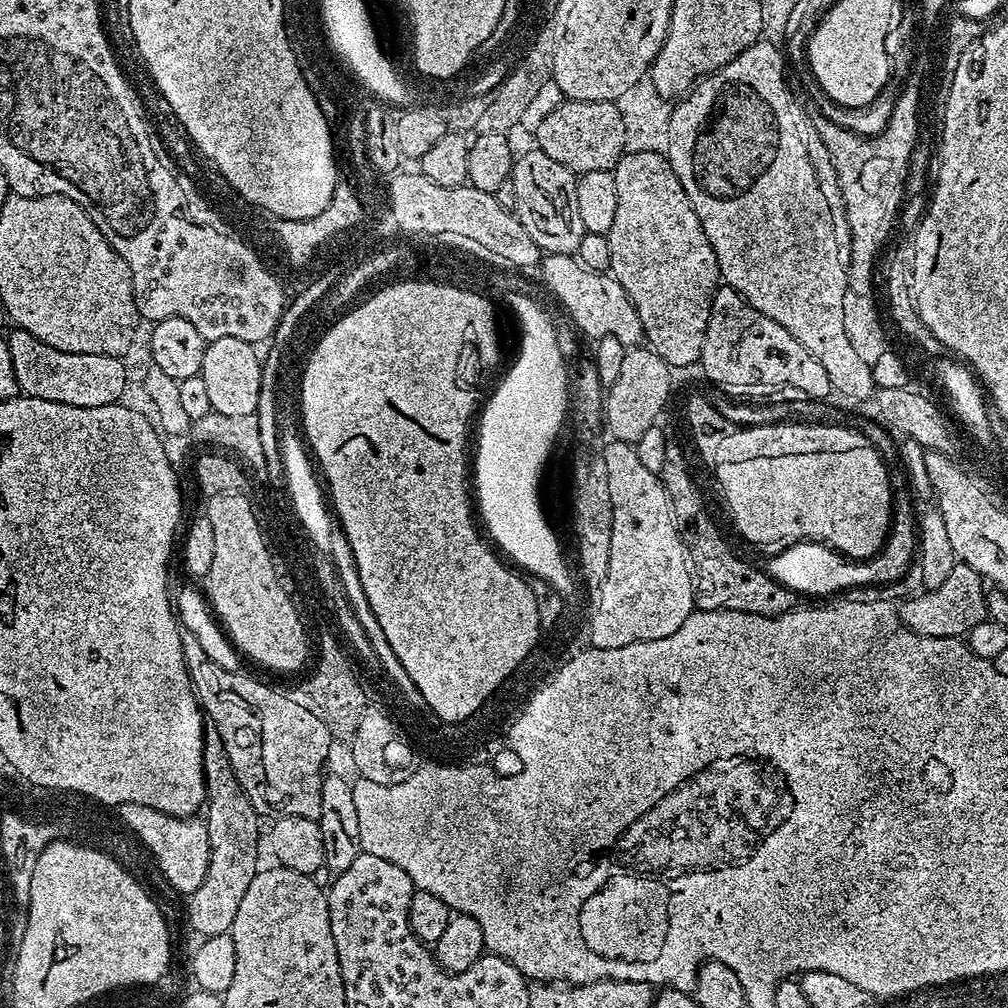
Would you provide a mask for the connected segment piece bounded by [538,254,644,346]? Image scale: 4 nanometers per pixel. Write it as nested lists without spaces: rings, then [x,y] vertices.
[[[551,254],[543,257],[538,272],[544,275],[545,286],[560,299],[561,306],[568,311],[569,318],[573,320],[571,323],[581,333],[584,331],[586,335],[592,336],[593,341],[609,336],[618,338],[618,342],[626,346],[636,346],[644,340],[642,322],[626,290],[622,290],[622,286],[611,274],[592,272],[582,267],[575,255],[554,256]]]

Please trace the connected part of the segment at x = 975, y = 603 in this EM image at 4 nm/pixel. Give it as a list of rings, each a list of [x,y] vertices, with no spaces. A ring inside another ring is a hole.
[[[957,562],[942,586],[921,591],[905,599],[899,605],[898,611],[900,621],[918,634],[964,638],[967,637],[969,630],[978,626],[978,622],[982,622],[988,615],[986,584],[970,566]]]

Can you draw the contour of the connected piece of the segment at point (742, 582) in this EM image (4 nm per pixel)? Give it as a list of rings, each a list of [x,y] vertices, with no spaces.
[[[678,443],[672,452],[666,450],[666,466],[662,466],[658,475],[668,492],[668,498],[676,496],[676,504],[680,504],[680,512],[672,512],[672,517],[675,519],[680,516],[680,525],[676,528],[687,552],[688,567],[691,568],[695,607],[701,612],[717,612],[725,608],[731,612],[749,612],[755,616],[780,616],[783,612],[791,612],[798,604],[797,593],[777,582],[767,571],[760,569],[759,572],[754,565],[739,560],[732,553],[731,546],[720,537],[715,522],[700,505],[697,485],[688,488],[688,480],[684,480],[680,459],[686,456],[686,452],[684,448],[676,452],[679,446]]]

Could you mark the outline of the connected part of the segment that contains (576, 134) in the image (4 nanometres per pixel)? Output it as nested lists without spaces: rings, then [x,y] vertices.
[[[561,99],[560,104],[542,118],[542,126],[538,126],[534,133],[535,147],[544,151],[554,162],[562,162],[570,171],[577,174],[602,170],[603,172],[615,169],[626,149],[626,126],[622,123],[622,114],[618,110],[615,100],[570,100]]]

